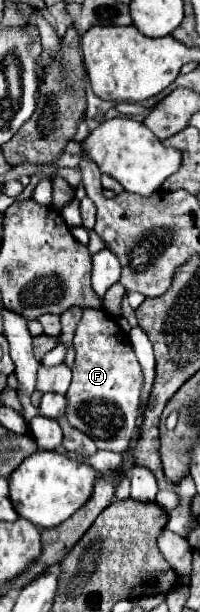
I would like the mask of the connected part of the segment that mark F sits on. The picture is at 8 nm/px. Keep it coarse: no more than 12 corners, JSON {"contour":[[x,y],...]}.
{"contour":[[109,312],[75,330],[69,424],[125,452],[143,372]]}

